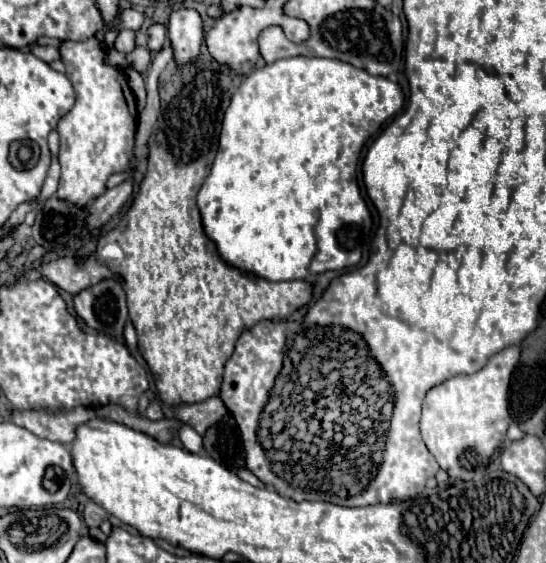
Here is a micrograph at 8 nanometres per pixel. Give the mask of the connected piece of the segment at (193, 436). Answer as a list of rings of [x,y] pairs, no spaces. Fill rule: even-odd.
[[[183,424],[183,426],[179,428],[179,440],[181,440],[181,444],[183,444],[189,452],[201,452],[201,450],[203,450],[201,436],[199,436],[189,424]]]

